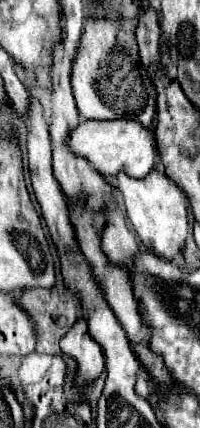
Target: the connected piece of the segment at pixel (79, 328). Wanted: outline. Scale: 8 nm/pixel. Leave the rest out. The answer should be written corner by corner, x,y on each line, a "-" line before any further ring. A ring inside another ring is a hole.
79,318
67,336
61,340
61,350
77,362
77,372
73,386
75,390
83,390
91,386
105,368
105,358
101,346
89,336
85,318

